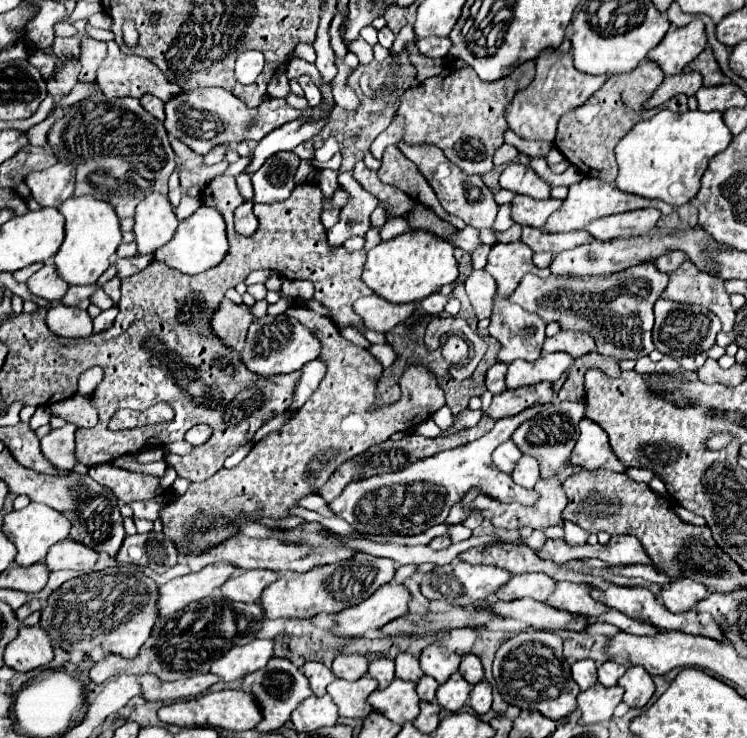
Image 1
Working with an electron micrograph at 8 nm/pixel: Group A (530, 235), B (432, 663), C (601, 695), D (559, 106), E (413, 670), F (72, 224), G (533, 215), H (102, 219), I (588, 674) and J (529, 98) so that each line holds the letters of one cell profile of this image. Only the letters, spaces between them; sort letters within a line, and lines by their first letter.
A
B
C
D J
E
F H
G
I

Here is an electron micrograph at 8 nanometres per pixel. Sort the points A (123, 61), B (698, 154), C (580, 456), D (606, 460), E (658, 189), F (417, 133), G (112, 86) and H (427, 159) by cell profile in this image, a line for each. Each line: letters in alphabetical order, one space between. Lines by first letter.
A G
B E
C D
F
H

